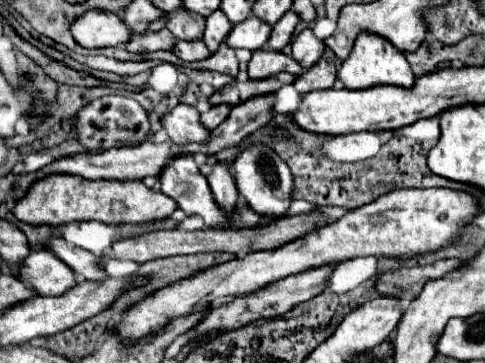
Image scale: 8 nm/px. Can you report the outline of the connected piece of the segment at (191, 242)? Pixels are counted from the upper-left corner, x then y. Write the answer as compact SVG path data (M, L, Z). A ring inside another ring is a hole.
M308 210L296 216L284 216L278 222L270 222L268 226L260 228L208 228L198 232L180 232L180 230L160 230L160 232L148 232L134 238L126 238L120 242L114 242L110 248L104 250L104 260L118 258L118 260L134 260L134 262L148 262L156 258L166 258L174 254L198 254L198 252L232 252L236 256L244 256L250 250L272 250L286 242L292 242L308 232L314 232L322 224L328 224L330 216L326 210Z

